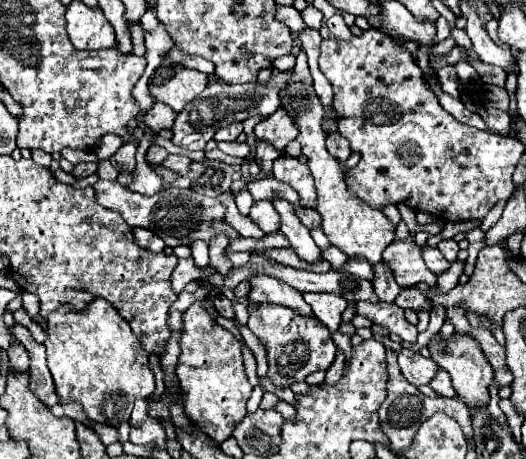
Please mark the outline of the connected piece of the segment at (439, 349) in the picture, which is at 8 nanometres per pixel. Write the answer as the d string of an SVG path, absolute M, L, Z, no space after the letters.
M452 333L448 339L442 339L440 335L434 335L428 343L430 357L450 373L452 385L458 391L458 397L468 405L468 407L478 407L490 401L488 395L488 383L494 377L494 371L486 359L486 355L480 351L480 345L472 335L462 335L462 333Z

